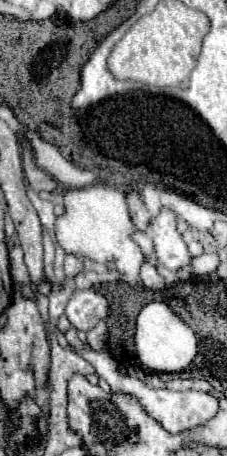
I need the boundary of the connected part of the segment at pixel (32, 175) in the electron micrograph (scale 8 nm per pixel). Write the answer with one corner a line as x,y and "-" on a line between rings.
22,137
22,149
24,149
24,157
26,157
24,163
26,163
26,177
28,177
30,187
38,189
38,191
54,191
58,187
58,183
52,177
48,177
42,169
36,167
36,163
32,159
32,151
30,151
24,137

